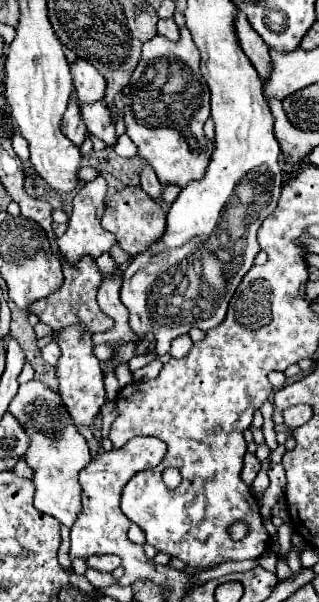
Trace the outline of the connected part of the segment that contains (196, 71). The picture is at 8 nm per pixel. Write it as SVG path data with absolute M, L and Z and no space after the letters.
M182 28L178 42L154 36L142 46L142 58L128 86L122 90L126 134L164 186L178 184L184 188L192 180L202 178L214 152L214 144L202 130L204 122L210 118L210 92L198 64L200 54L186 28Z

